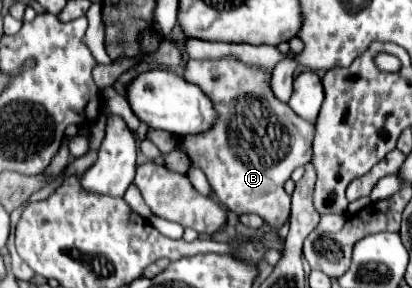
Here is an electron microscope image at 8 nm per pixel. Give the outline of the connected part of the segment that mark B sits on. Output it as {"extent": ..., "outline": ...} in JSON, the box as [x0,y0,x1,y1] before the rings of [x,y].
{"extent":[183,57,315,229],"outline":[[[221,57],[221,59],[189,59],[185,61],[183,79],[195,83],[203,89],[203,93],[213,101],[217,111],[217,119],[211,129],[195,135],[183,135],[183,145],[187,149],[191,165],[197,165],[209,179],[219,203],[237,213],[255,213],[263,217],[265,225],[271,229],[281,229],[291,211],[291,197],[285,193],[283,183],[291,177],[293,169],[311,161],[311,143],[315,125],[295,115],[295,111],[279,101],[271,91],[271,73],[263,71],[261,67],[247,65],[235,57]]]}

